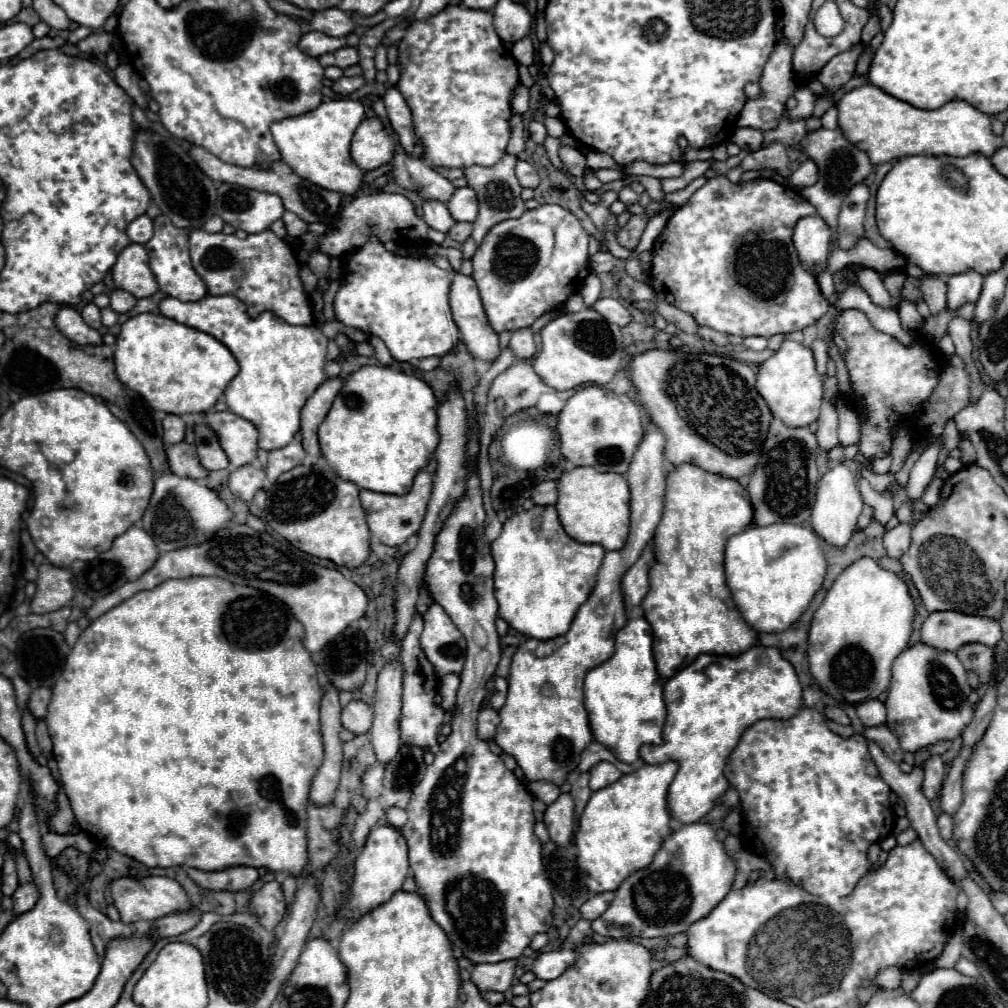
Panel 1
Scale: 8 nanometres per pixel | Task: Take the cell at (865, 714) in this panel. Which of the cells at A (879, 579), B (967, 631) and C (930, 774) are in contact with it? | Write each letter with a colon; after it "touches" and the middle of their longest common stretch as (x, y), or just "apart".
A: touches (865, 700)
B: apart
C: apart

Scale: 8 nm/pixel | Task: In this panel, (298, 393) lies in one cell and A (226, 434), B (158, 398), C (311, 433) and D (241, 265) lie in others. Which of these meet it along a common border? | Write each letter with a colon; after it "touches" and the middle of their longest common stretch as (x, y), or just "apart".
A: touches (249, 422)
B: touches (211, 336)
C: touches (305, 403)
D: touches (260, 312)

